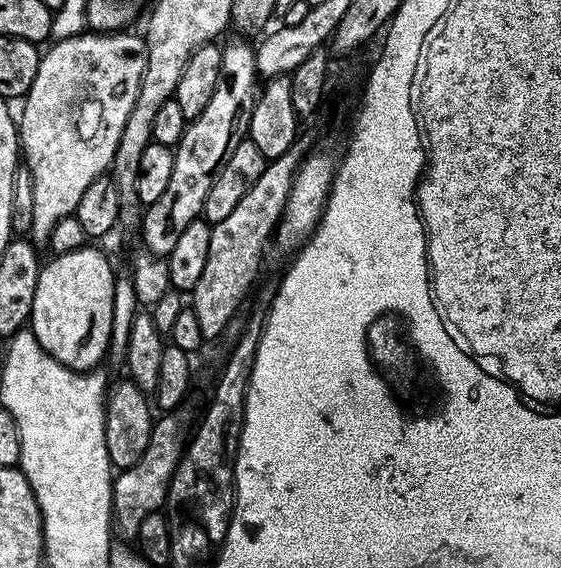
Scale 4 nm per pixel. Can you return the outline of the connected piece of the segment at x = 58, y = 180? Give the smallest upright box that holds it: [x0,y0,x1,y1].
[18,33,148,244]

